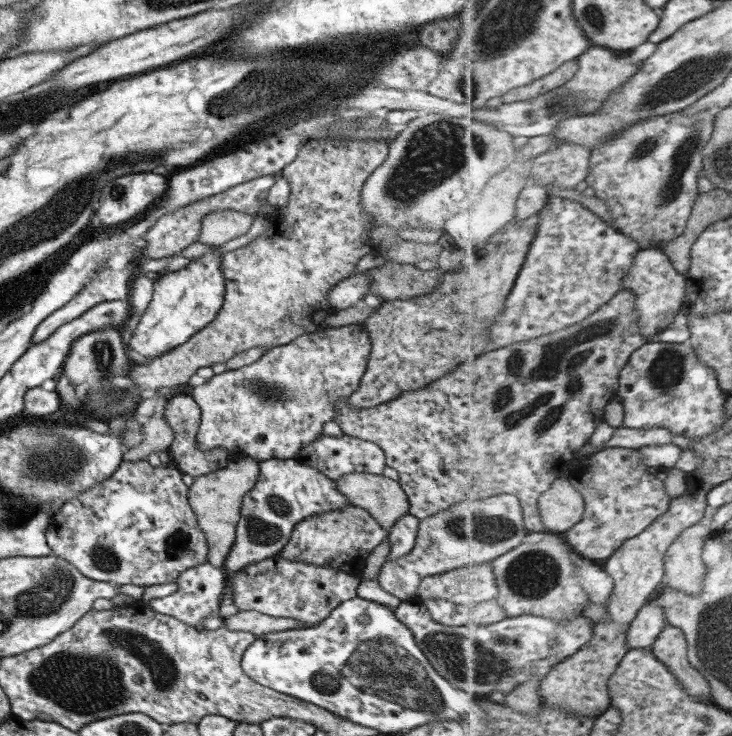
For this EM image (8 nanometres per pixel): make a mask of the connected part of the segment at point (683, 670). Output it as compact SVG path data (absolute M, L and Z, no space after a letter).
M670 624L652 649L698 701L715 703L712 683L693 665L689 657L689 639L683 628Z

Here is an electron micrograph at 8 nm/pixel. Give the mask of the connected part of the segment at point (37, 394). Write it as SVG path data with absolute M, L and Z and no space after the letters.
M36 387L26 391L22 405L21 419L44 419L58 413L61 400L56 390L46 391L42 387Z

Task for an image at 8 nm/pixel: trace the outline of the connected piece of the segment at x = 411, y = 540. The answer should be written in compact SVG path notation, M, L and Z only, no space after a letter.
M410 513L402 515L389 532L390 552L387 558L400 558L408 554L415 545L419 518Z

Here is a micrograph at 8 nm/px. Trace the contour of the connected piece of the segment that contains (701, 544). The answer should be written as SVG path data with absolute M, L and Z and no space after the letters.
M702 523L684 530L678 540L664 554L668 587L686 591L686 594L702 595L707 577L707 565L703 557L706 541L712 532Z

